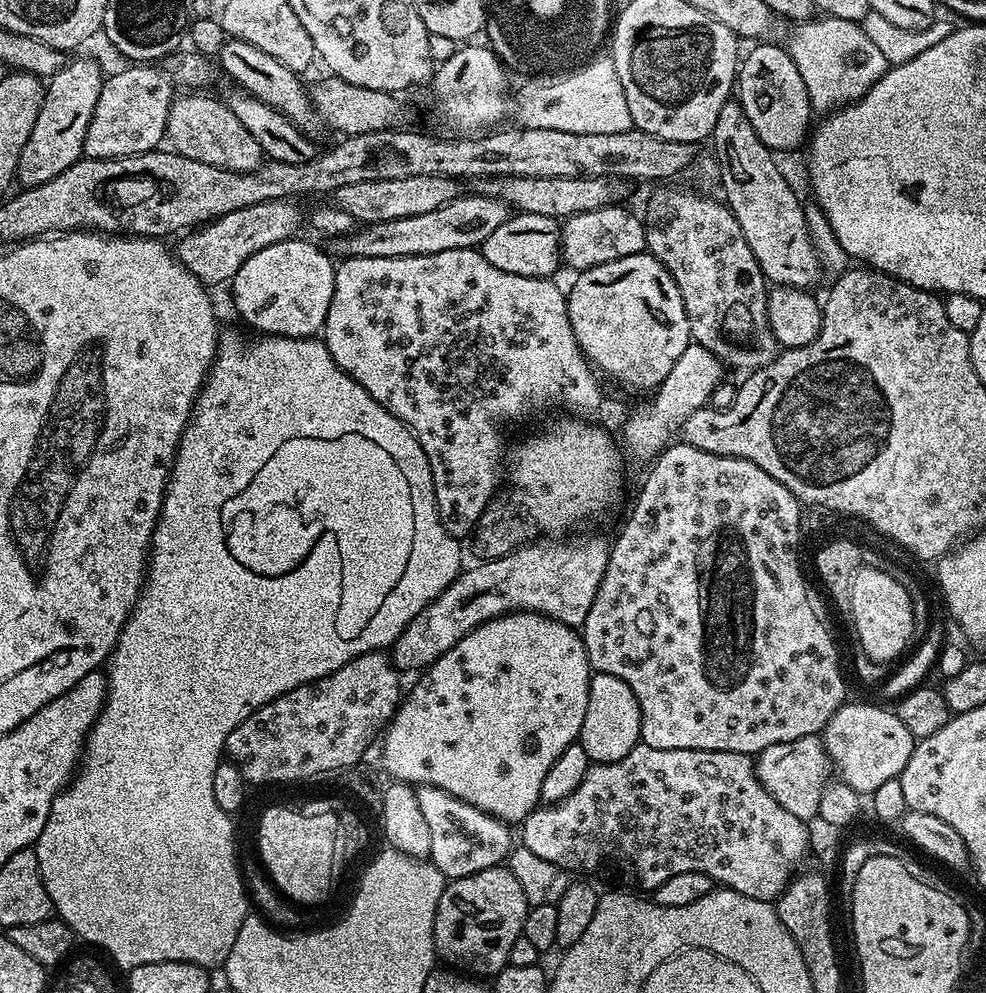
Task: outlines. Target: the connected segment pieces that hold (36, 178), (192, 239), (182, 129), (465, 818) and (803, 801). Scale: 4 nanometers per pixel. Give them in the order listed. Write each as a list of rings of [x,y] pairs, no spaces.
[[[69,59],[64,67],[55,72],[47,81],[44,90],[44,101],[42,102],[42,110],[38,110],[38,119],[34,122],[34,130],[30,130],[30,138],[26,138],[26,146],[22,146],[22,154],[20,161],[16,167],[16,180],[23,185],[24,188],[33,188],[42,182],[50,182],[50,178],[58,178],[58,174],[62,174],[62,170],[66,170],[70,166],[74,166],[76,161],[84,156],[84,139],[86,138],[86,130],[90,126],[90,118],[94,118],[94,106],[98,106],[98,94],[102,94],[102,86],[104,85],[105,73],[100,73],[100,68],[92,60],[72,60]]]
[[[267,200],[254,206],[242,206],[242,210],[230,210],[230,214],[222,214],[217,220],[181,235],[180,245],[175,245],[174,255],[181,264],[186,266],[186,270],[190,270],[190,274],[200,279],[201,284],[227,285],[236,277],[242,262],[246,262],[246,258],[258,254],[258,250],[266,250],[266,246],[274,246],[283,240],[293,239],[290,234],[290,230],[294,230],[292,222],[298,222],[298,213],[301,211],[294,210],[294,202],[288,200]]]
[[[208,94],[182,95],[173,99],[167,118],[166,136],[175,151],[231,172],[252,172],[261,167],[264,155],[257,139],[234,117],[225,101],[204,96]]]
[[[422,784],[416,788],[418,807],[430,829],[430,863],[448,880],[457,880],[478,870],[503,865],[514,848],[509,825],[450,794],[438,786]]]
[[[816,736],[798,738],[794,742],[778,742],[762,750],[755,757],[754,763],[756,776],[762,786],[782,807],[790,810],[790,814],[805,822],[816,816],[821,791],[829,783],[830,773],[833,771],[828,752]]]

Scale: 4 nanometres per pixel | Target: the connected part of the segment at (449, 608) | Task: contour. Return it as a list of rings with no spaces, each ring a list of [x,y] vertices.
[[[600,536],[558,539],[562,538],[537,538],[497,560],[465,567],[455,582],[423,608],[390,645],[392,665],[404,674],[419,673],[442,658],[450,646],[466,638],[470,630],[509,612],[541,612],[579,629],[586,622],[586,614],[590,614],[590,606],[594,606],[602,574],[606,574],[610,544]]]

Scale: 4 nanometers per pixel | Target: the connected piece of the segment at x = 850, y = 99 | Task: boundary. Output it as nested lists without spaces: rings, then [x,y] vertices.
[[[824,16],[797,23],[793,28],[796,29],[793,30],[792,37],[786,41],[786,47],[794,66],[798,66],[798,74],[802,74],[802,82],[806,82],[806,94],[817,113],[831,114],[837,108],[861,100],[870,90],[870,86],[874,86],[874,82],[878,82],[890,67],[888,60],[882,58],[878,46],[874,46],[874,42],[866,38],[863,27],[855,20]]]

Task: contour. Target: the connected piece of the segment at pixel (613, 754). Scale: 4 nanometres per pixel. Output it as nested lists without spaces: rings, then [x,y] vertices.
[[[595,673],[588,682],[588,701],[586,702],[586,718],[582,718],[582,730],[578,741],[582,750],[586,750],[592,764],[609,764],[618,762],[630,754],[640,738],[640,707],[638,698],[634,698],[634,690],[622,682],[622,678],[614,678],[614,674]]]

